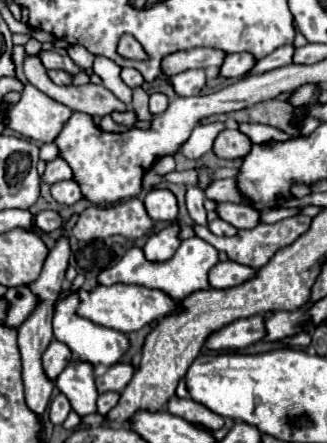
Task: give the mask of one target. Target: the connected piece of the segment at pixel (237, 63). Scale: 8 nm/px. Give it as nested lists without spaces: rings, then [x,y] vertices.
[[[231,53],[225,57],[225,63],[221,65],[221,75],[227,79],[241,79],[245,77],[253,67],[257,59],[247,53]]]

